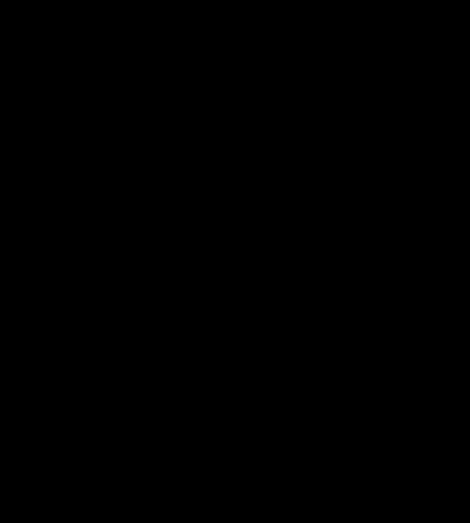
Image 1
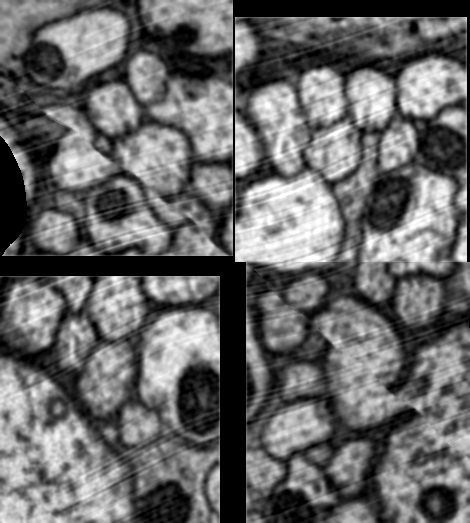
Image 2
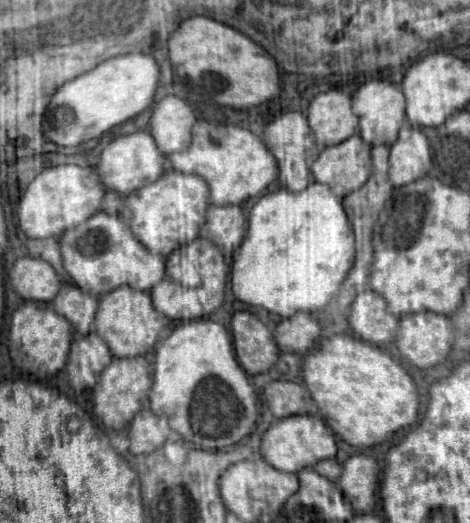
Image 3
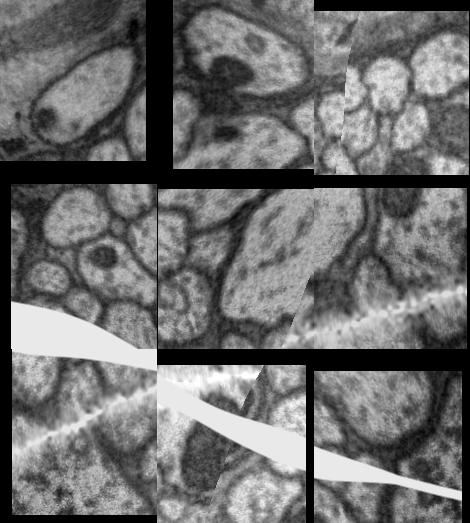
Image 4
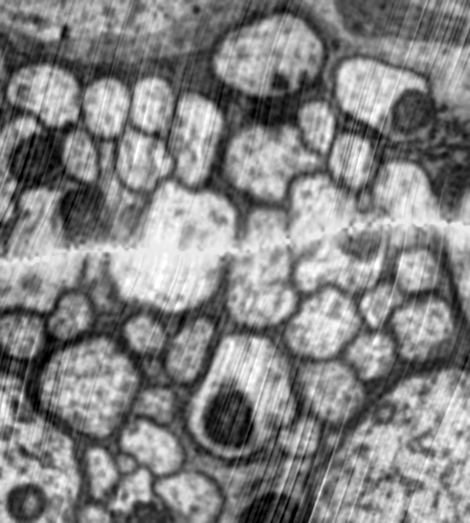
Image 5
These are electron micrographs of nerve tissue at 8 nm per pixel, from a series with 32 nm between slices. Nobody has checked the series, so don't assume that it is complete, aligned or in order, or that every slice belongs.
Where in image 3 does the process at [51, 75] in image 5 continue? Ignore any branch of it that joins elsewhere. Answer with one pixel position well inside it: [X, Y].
[441, 84]

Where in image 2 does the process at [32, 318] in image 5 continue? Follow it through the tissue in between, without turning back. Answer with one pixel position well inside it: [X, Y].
[419, 300]

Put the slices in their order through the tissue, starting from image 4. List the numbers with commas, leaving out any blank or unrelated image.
4, 3, 2, 5

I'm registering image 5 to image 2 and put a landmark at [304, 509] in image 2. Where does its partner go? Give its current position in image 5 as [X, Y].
[133, 520]

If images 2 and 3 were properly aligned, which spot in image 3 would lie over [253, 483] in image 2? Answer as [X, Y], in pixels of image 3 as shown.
[256, 495]

